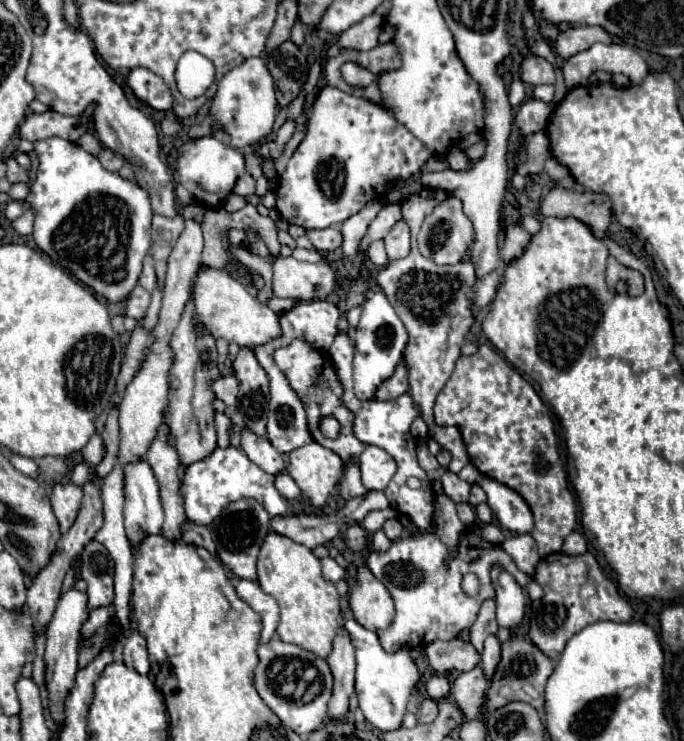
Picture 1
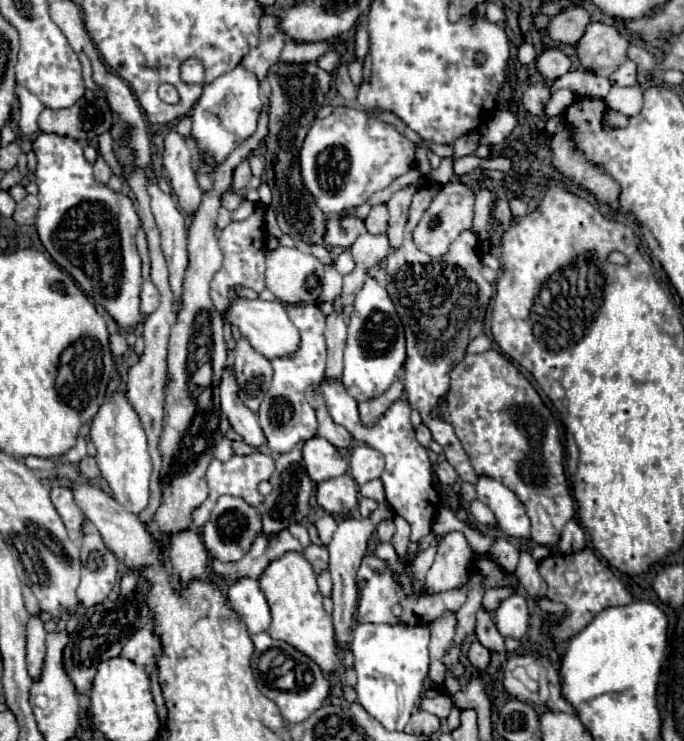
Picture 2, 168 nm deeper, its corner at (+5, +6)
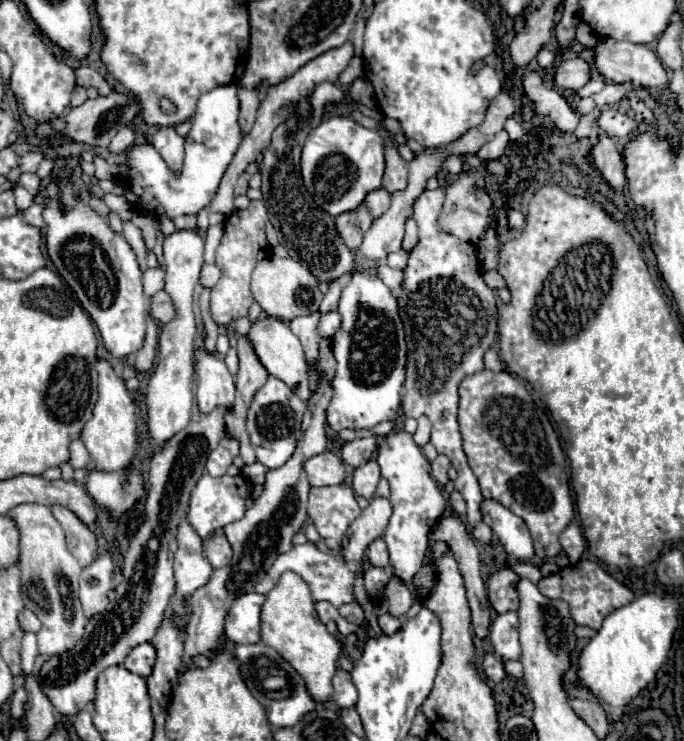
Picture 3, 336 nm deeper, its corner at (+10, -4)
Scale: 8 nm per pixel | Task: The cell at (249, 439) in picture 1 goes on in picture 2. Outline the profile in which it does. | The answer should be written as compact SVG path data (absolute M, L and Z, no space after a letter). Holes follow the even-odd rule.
M225 368L223 376L221 376L221 410L223 414L229 418L231 428L243 436L243 442L259 448L265 438L263 438L263 430L259 426L257 414L251 412L243 400L237 396L237 382L235 382L235 372L233 368Z

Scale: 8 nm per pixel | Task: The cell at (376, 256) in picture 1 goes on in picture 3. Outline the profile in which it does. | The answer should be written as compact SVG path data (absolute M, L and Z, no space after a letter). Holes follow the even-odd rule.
M382 188L374 190L374 192L370 192L370 196L366 196L364 204L366 204L366 208L370 208L372 218L378 218L390 208L390 194Z

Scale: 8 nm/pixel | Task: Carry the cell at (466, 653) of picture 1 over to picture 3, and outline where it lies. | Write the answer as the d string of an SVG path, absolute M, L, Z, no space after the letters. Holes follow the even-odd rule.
M486 654L484 660L482 660L482 670L486 674L486 678L490 678L492 682L500 682L506 672L504 672L504 664L500 658L494 658L492 654Z

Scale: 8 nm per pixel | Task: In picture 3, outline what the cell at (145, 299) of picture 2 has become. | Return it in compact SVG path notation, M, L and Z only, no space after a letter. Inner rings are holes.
M160 290L158 294L154 294L154 296L150 298L150 316L152 316L156 322L160 322L160 324L170 322L170 320L174 318L172 300L170 300L170 296L168 296L164 290Z

